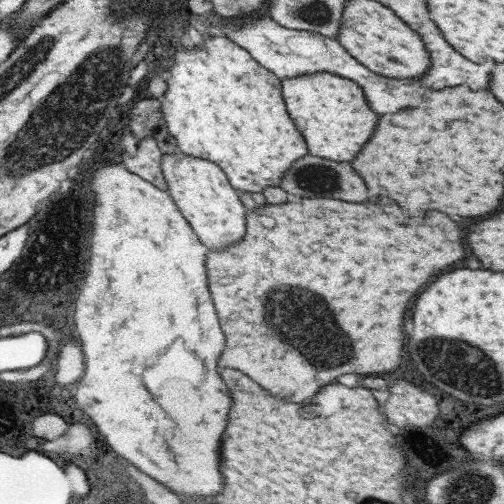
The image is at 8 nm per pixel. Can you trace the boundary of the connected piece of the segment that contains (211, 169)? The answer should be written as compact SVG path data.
M182 152L163 153L161 169L172 200L204 247L218 250L224 246L234 246L240 238L246 236L247 210L238 191L215 162L191 157Z

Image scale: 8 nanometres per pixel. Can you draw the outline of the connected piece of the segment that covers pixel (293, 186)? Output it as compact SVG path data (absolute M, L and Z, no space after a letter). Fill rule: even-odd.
M310 153L305 157L299 158L286 174L281 176L281 187L302 196L302 198L336 198L336 200L346 200L346 202L366 202L366 186L362 178L354 172L354 168L348 162L326 162L325 158L315 157Z

